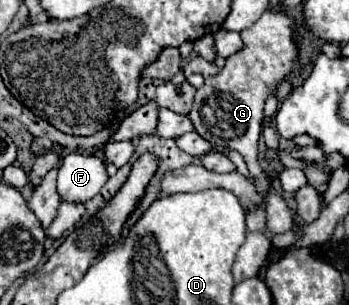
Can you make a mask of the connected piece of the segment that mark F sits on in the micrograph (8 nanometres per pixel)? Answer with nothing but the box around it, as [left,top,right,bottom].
[57,153,107,201]

